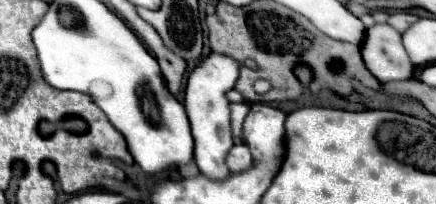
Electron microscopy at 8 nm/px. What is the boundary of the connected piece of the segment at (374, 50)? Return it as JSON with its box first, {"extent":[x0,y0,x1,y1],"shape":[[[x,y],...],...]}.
{"extent":[361,24,415,84],"shape":[[[375,24],[367,28],[367,40],[363,42],[361,52],[365,66],[381,84],[389,82],[391,78],[415,76],[415,64],[409,60],[401,44],[401,34],[393,30],[389,24]]]}

